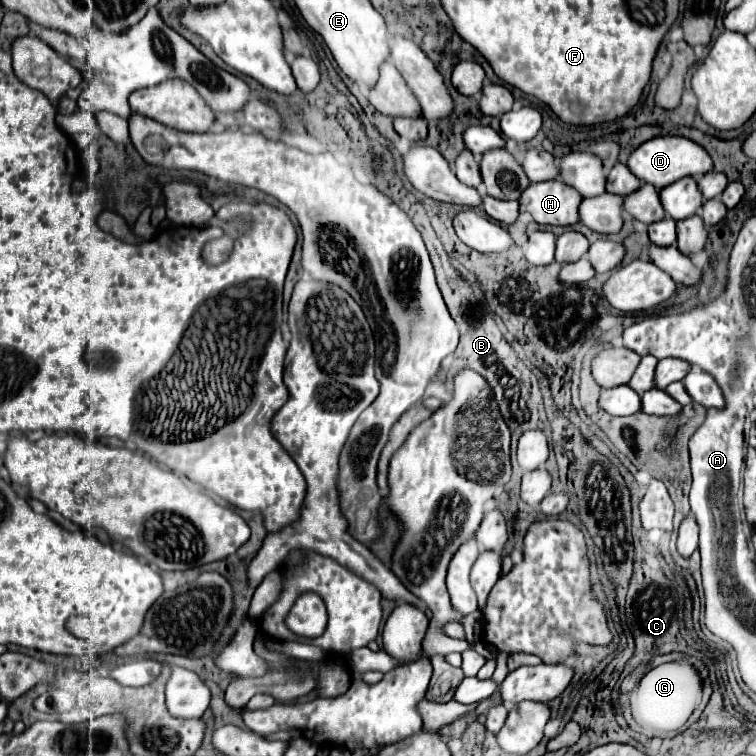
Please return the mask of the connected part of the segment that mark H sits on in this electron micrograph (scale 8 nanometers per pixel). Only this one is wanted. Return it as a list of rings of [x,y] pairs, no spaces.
[[[559,179],[535,183],[523,191],[519,205],[539,225],[575,225],[583,197]]]

